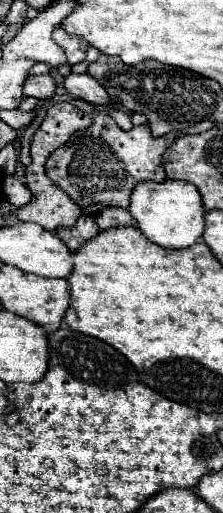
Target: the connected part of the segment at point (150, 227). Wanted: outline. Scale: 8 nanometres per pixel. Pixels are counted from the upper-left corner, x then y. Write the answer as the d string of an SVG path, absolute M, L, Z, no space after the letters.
M166 179L164 183L140 183L132 191L130 213L138 221L138 229L164 249L186 249L202 239L204 233L204 203L198 189L190 183Z

